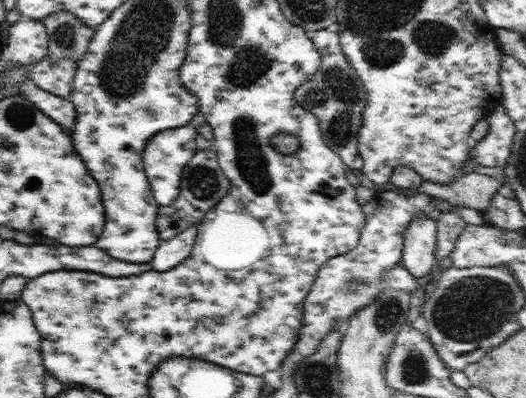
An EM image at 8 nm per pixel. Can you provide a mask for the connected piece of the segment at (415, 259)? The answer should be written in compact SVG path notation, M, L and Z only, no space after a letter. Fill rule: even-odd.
M418 215L404 235L401 263L416 278L436 272L437 226L426 215Z

